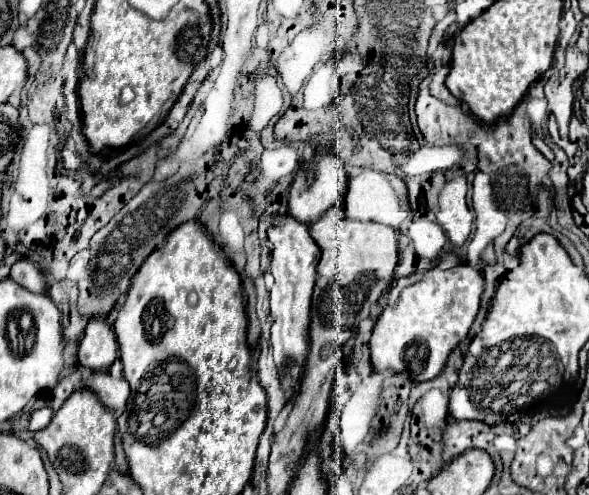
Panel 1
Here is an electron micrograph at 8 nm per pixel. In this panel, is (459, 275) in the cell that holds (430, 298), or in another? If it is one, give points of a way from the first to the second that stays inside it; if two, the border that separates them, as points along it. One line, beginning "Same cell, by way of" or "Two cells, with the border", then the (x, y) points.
Same cell, by way of (431, 299)

